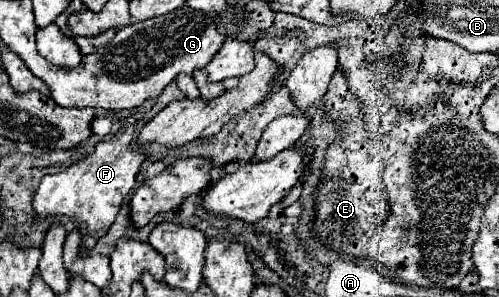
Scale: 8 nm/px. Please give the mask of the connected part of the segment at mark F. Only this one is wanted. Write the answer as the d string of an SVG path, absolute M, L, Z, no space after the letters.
M124 127L110 141L98 143L94 153L88 155L86 159L74 163L62 173L44 175L32 199L34 219L40 221L46 217L70 217L76 223L86 225L84 247L90 251L94 243L102 235L106 235L106 231L114 223L122 199L134 187L134 179L140 171L142 161L146 159L144 153L132 147L132 141L134 141L134 127Z

